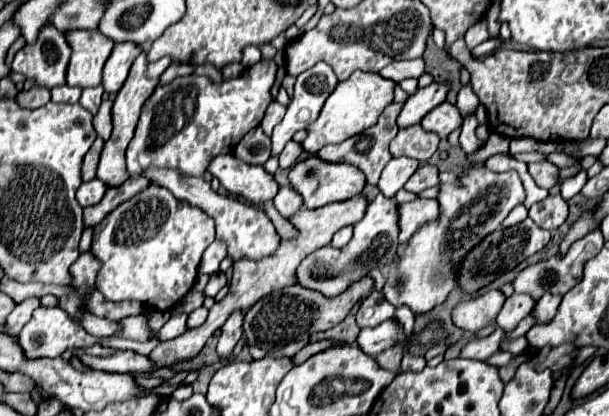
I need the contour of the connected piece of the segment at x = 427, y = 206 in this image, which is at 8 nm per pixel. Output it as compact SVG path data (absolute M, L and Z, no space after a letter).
M418 198L406 204L398 206L400 212L400 244L406 244L406 240L410 240L410 236L414 232L418 232L418 228L422 228L422 224L426 224L428 220L438 220L440 216L440 208L438 208L438 200L426 200L426 198Z

